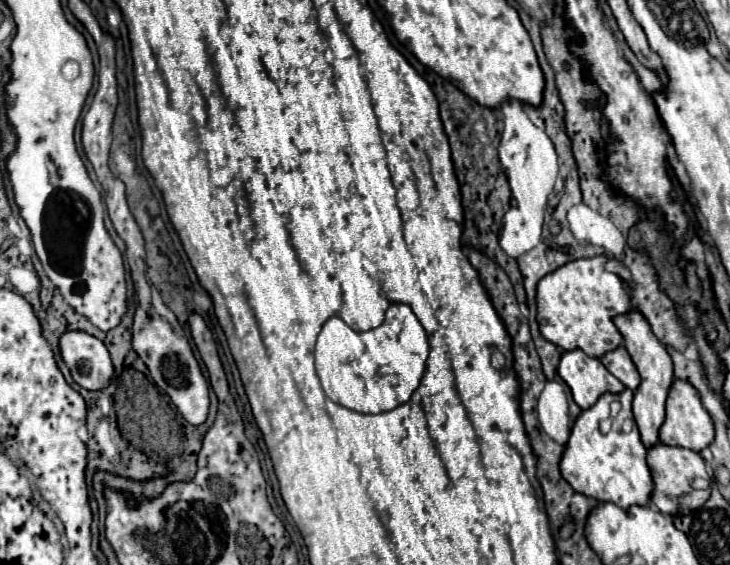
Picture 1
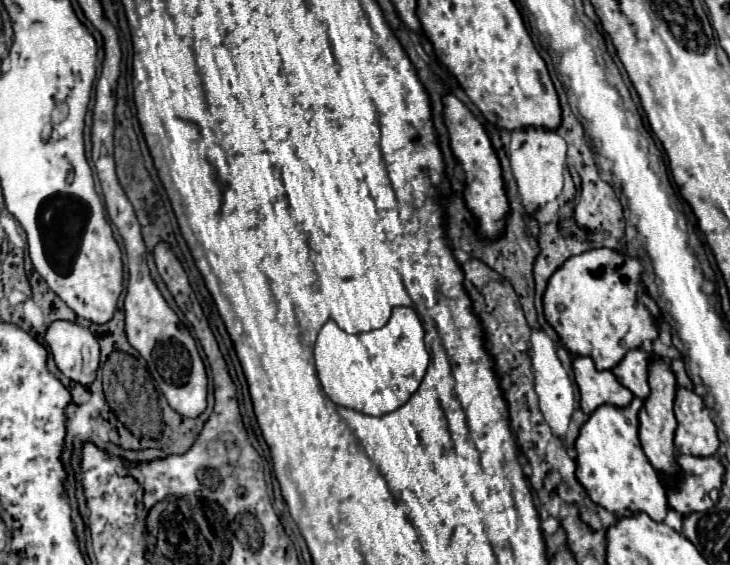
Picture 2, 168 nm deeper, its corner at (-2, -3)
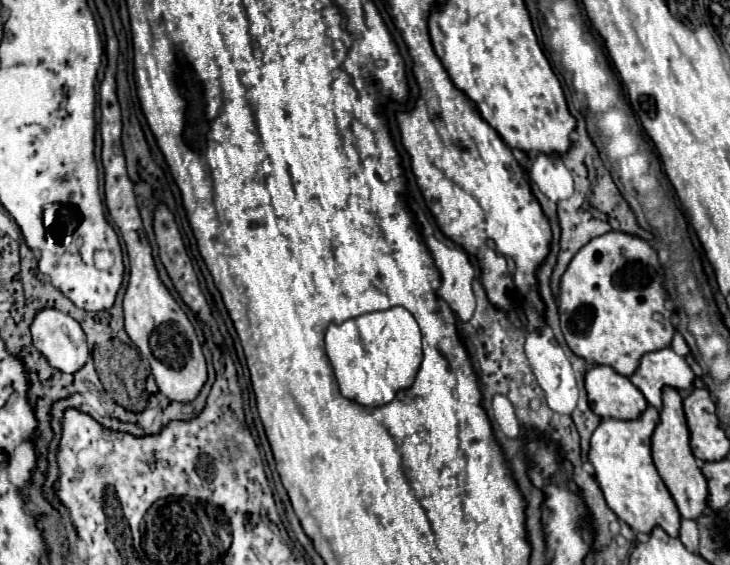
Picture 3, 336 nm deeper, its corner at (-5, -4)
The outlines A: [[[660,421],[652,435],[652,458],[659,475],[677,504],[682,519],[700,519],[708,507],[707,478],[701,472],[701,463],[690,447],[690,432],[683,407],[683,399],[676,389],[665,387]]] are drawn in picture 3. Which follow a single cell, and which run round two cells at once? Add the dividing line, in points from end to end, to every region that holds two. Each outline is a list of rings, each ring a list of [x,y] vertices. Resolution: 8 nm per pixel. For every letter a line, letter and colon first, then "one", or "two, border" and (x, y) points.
A: one

